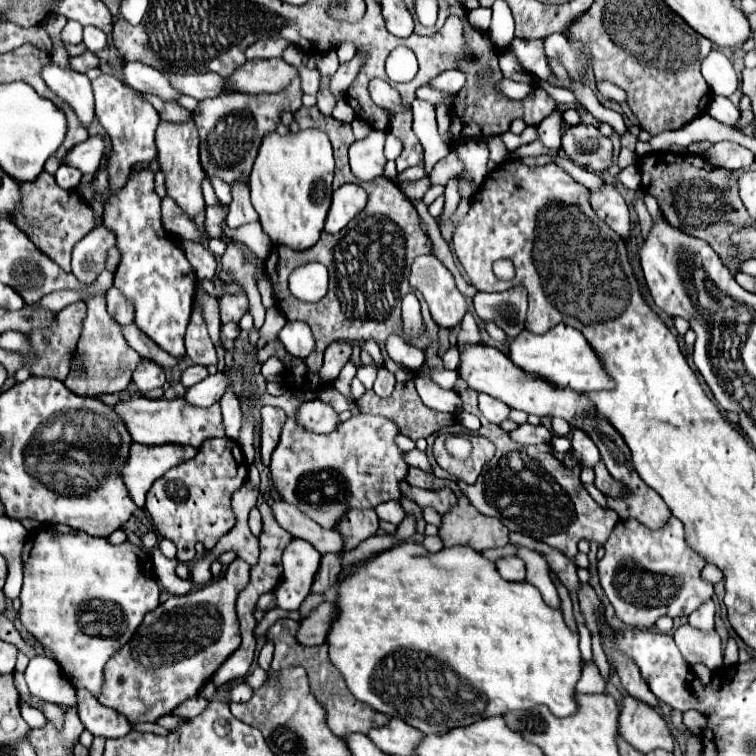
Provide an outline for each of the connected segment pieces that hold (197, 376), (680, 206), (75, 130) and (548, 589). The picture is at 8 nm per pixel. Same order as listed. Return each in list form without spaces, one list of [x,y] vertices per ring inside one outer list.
[[[191,365],[191,367],[187,367],[183,373],[181,373],[181,385],[183,387],[193,387],[195,383],[199,383],[199,381],[203,381],[205,377],[207,377],[209,373],[207,373],[207,367],[203,367],[203,365]]]
[[[649,153],[645,157],[639,157],[637,167],[643,179],[643,189],[647,189],[647,193],[651,193],[659,201],[665,219],[679,231],[705,239],[719,253],[723,265],[727,265],[731,273],[737,273],[737,265],[727,259],[729,235],[755,223],[749,217],[743,201],[739,199],[737,171],[717,169],[701,155],[671,153]]]
[[[75,111],[65,113],[65,115],[67,115],[67,123],[69,123],[69,131],[67,131],[67,137],[65,137],[67,141],[63,141],[63,145],[55,152],[55,154],[61,154],[61,158],[65,157],[67,151],[73,148],[73,145],[83,143],[83,141],[89,137],[89,133],[85,131],[85,127],[83,127],[81,121],[77,119]]]
[[[517,547],[517,549],[519,549],[517,557],[521,557],[525,561],[525,565],[527,565],[527,581],[541,591],[541,595],[547,601],[549,607],[561,609],[561,601],[559,601],[557,589],[555,589],[555,585],[553,585],[553,581],[549,577],[549,567],[547,567],[545,559],[541,555],[537,555],[535,551],[531,553],[531,551],[523,549],[523,547]]]

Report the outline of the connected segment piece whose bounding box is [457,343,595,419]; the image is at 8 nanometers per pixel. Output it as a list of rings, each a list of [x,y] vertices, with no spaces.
[[[465,343],[465,345],[459,345],[457,349],[459,349],[459,357],[461,357],[461,363],[457,369],[459,377],[471,389],[497,397],[511,409],[519,409],[519,411],[533,413],[539,417],[549,415],[549,417],[563,417],[563,419],[571,419],[573,415],[577,415],[577,411],[595,413],[595,409],[587,401],[585,393],[561,391],[559,387],[549,387],[549,383],[541,383],[541,379],[533,379],[533,375],[525,375],[523,371],[517,371],[517,367],[513,367],[513,361],[509,361],[507,355],[503,355],[495,347],[481,345],[481,343],[477,343],[477,345]]]

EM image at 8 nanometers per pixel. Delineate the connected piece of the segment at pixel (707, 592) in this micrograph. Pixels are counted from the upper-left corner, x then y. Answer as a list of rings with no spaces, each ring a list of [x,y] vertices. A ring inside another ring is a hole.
[[[635,519],[619,521],[613,529],[613,535],[605,543],[605,557],[599,561],[599,579],[605,595],[609,597],[611,605],[615,607],[617,617],[635,629],[651,629],[655,621],[663,615],[675,617],[689,617],[695,609],[699,609],[705,601],[713,599],[713,583],[701,579],[701,569],[705,567],[705,559],[695,553],[685,541],[685,527],[679,519],[669,519],[669,523],[661,531],[647,529]]]

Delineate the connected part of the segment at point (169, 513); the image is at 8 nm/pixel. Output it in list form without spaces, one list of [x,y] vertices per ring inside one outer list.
[[[223,437],[223,439],[205,439],[193,459],[179,463],[177,467],[169,469],[163,477],[159,477],[153,483],[153,487],[147,491],[145,509],[153,517],[153,525],[159,531],[159,535],[175,543],[177,559],[181,563],[187,563],[195,557],[195,543],[201,541],[205,545],[205,549],[211,551],[217,545],[217,541],[227,531],[231,531],[231,527],[235,525],[235,517],[231,511],[231,493],[237,487],[241,487],[245,483],[245,479],[247,479],[247,461],[243,457],[241,445],[233,439]]]

